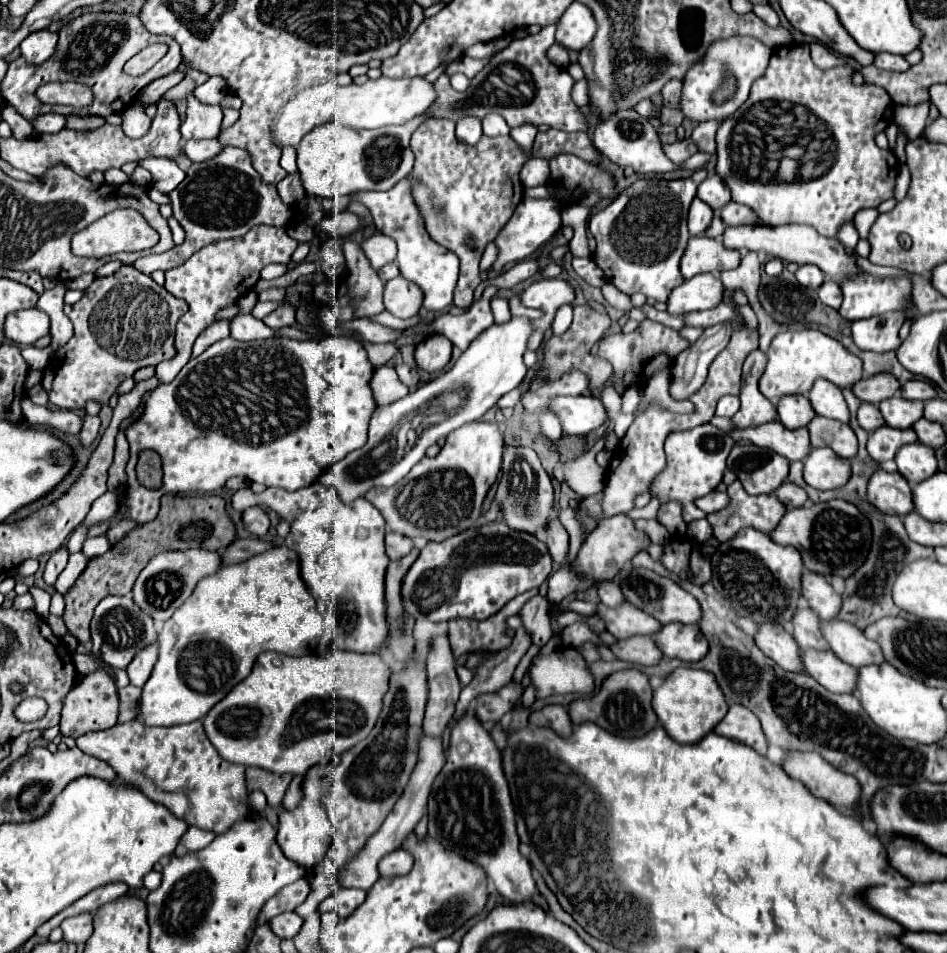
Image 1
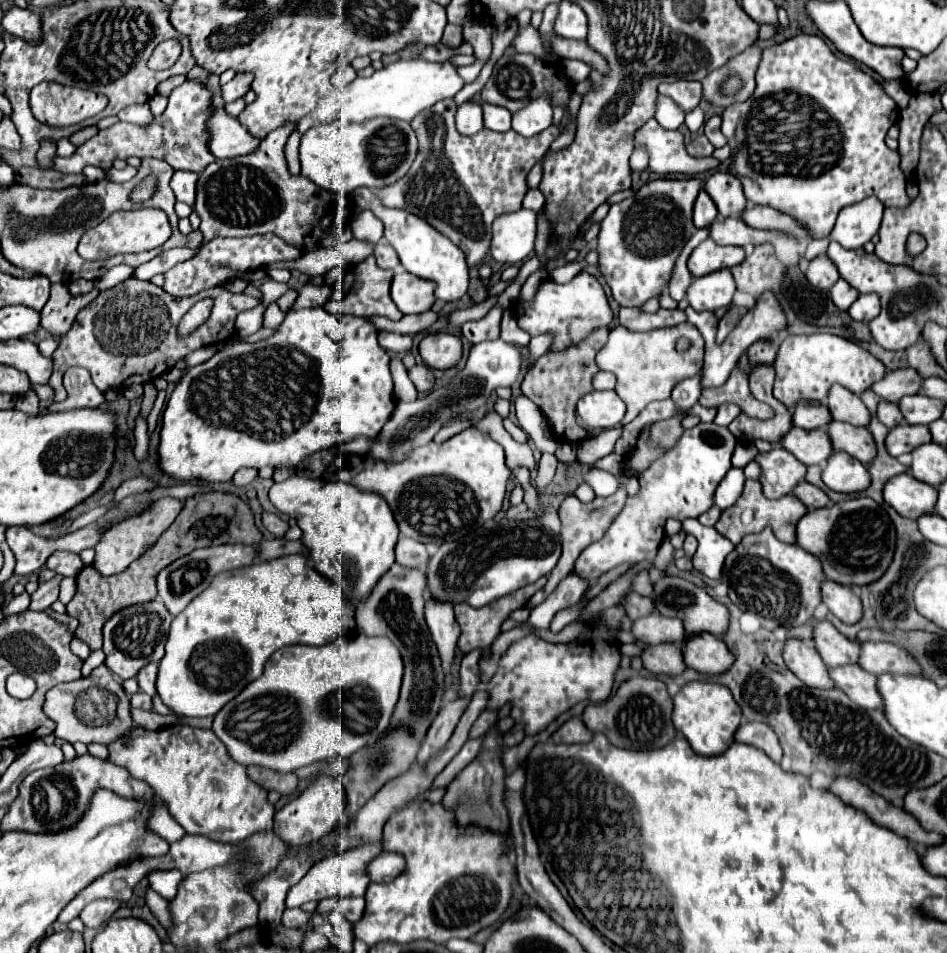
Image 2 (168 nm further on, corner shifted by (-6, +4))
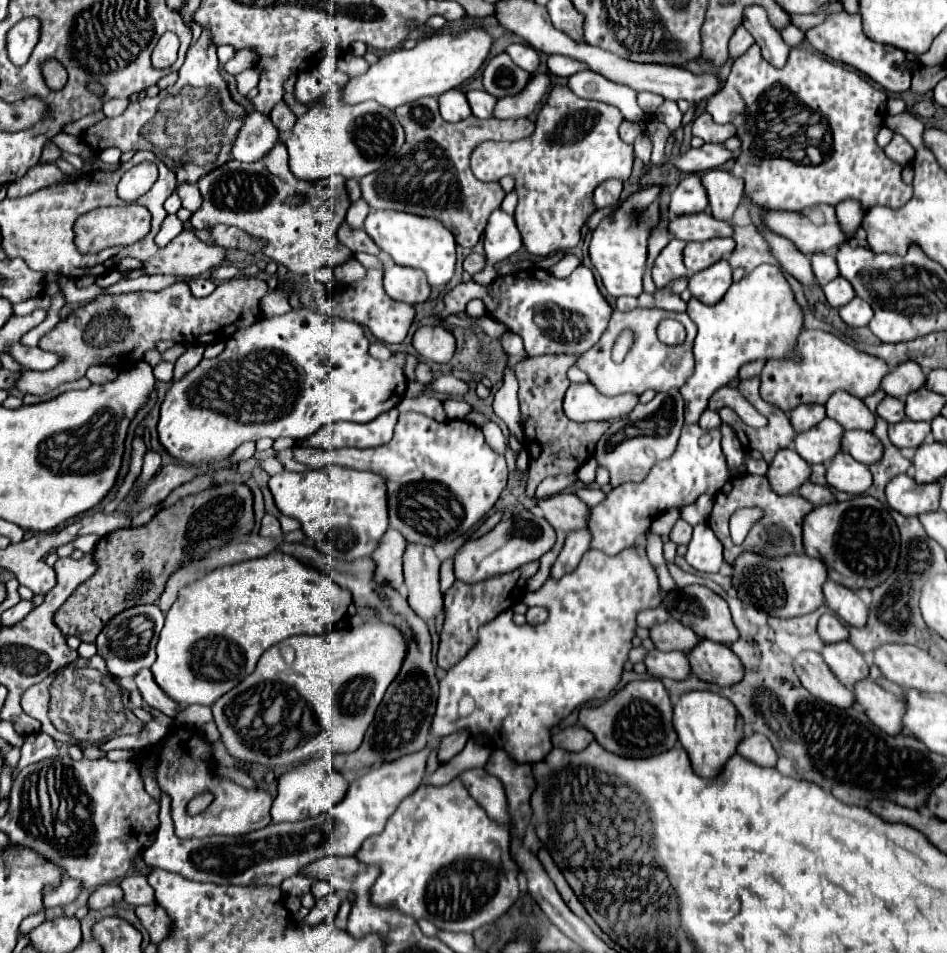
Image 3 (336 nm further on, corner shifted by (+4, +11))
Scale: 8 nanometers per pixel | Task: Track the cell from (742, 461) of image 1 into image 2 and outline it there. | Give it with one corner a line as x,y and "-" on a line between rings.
774,446
768,454
758,454
756,462
762,466
760,482
764,486
764,496
768,498
782,498
792,494
808,470
782,446

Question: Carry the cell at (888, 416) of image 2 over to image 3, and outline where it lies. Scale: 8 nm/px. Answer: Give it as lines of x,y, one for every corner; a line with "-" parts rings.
886,395
886,397
878,403
876,413
878,413
878,417
886,419
888,423
898,423
898,421
902,421
902,419
906,417
906,415
904,415
904,401

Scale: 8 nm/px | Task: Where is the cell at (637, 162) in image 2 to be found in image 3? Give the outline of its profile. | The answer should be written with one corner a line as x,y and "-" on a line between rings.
624,121
622,127
620,127
620,139
626,141
628,145
634,145
636,137
640,135
640,127
638,123
630,123
630,121

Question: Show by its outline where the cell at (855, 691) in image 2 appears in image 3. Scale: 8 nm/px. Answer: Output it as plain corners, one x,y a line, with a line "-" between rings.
862,679
852,687
856,703
868,715
868,719
886,733
900,733
902,731
902,713
904,703
878,683
870,679

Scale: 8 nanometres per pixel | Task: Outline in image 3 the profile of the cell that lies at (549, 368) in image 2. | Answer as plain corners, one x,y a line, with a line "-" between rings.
542,355
542,357
528,357
514,367
518,377
520,389
520,409
522,409
522,423
524,423
524,437
526,449
530,453
530,467
528,467
528,497
534,495
538,483
544,477
560,475
560,473
574,473
588,457
592,457
598,439
606,433
610,423
574,423
562,411
562,397
568,389
568,369
578,361
578,355

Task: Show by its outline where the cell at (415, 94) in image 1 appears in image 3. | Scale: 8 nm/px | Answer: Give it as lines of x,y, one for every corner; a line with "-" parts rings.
470,29
456,35
434,35
430,39
422,39
414,49
388,51
378,59
378,63
370,65
364,75
348,79
342,89
342,101
354,105
374,99
388,109
396,109
420,97
440,97
442,93
462,85
480,69
488,57
490,45
492,37
488,33

